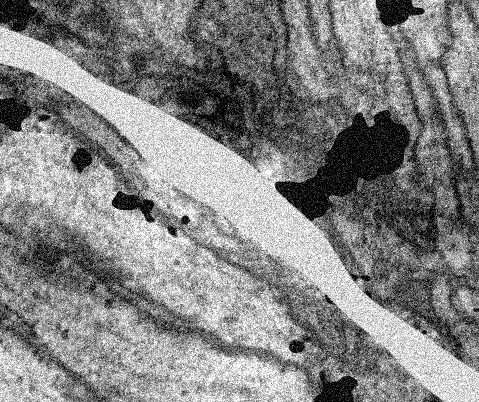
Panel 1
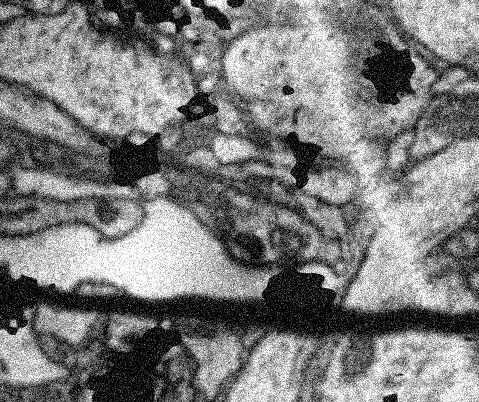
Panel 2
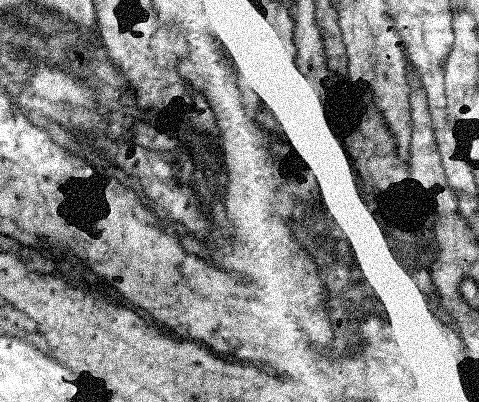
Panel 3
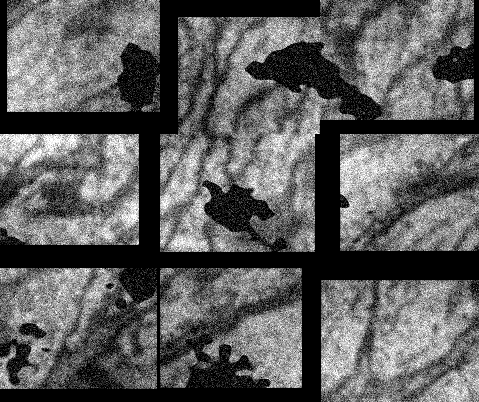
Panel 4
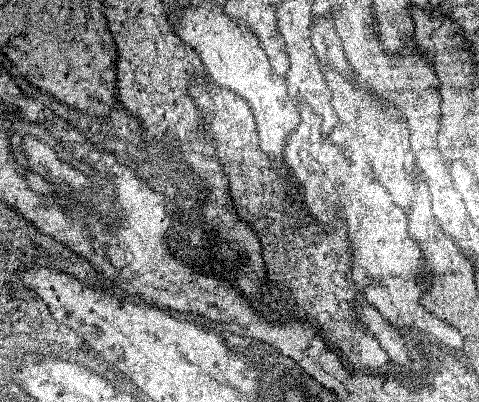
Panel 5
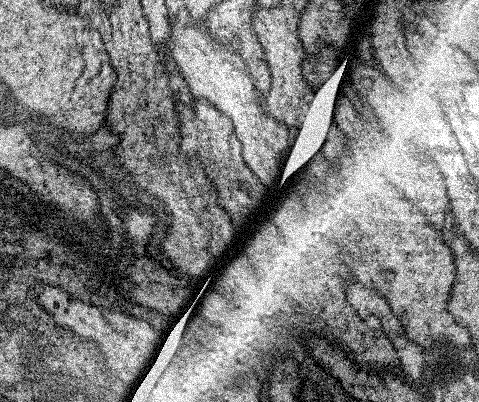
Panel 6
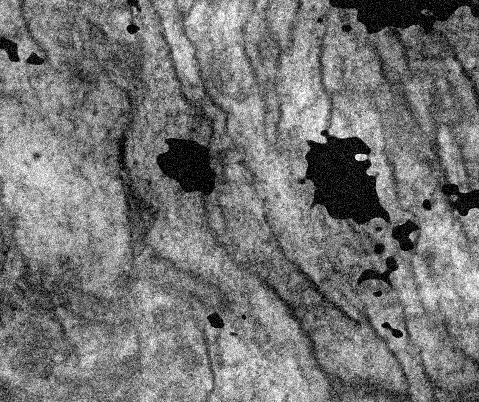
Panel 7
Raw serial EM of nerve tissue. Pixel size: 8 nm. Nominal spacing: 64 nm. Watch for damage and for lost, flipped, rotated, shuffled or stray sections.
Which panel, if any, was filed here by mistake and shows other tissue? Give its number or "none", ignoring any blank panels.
2

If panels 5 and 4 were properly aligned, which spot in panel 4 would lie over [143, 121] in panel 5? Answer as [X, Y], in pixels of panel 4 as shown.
[336, 400]

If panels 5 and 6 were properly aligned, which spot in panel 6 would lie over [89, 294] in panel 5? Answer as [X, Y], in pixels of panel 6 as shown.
[85, 304]

